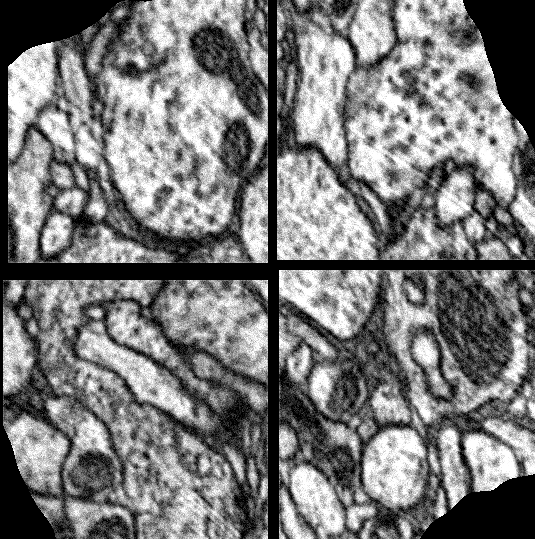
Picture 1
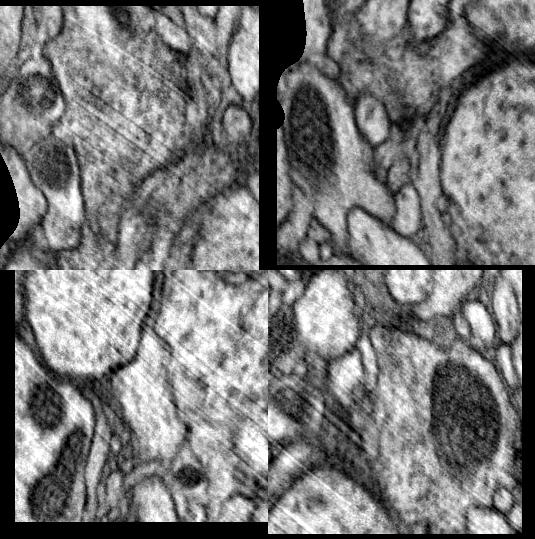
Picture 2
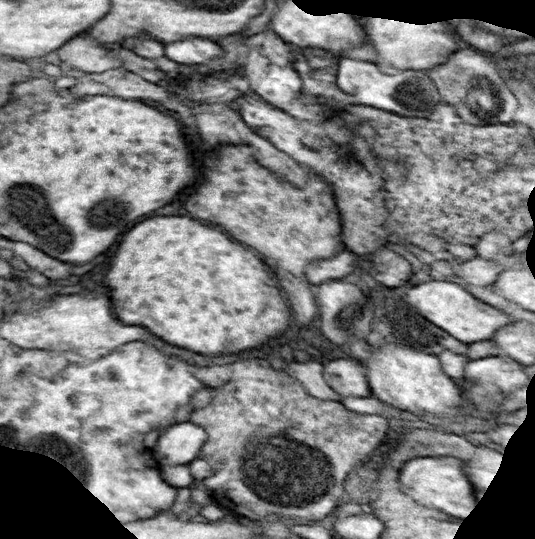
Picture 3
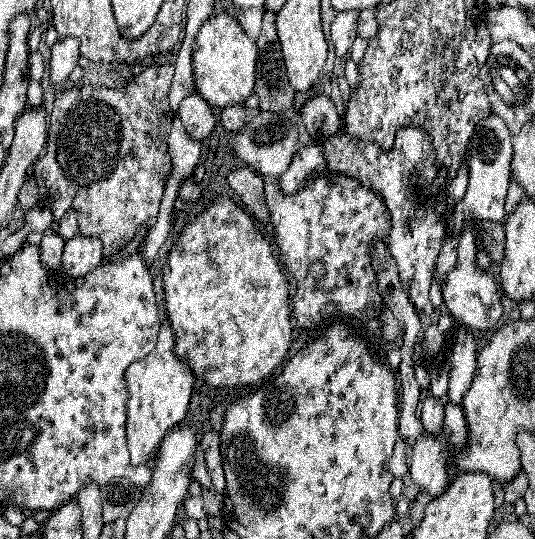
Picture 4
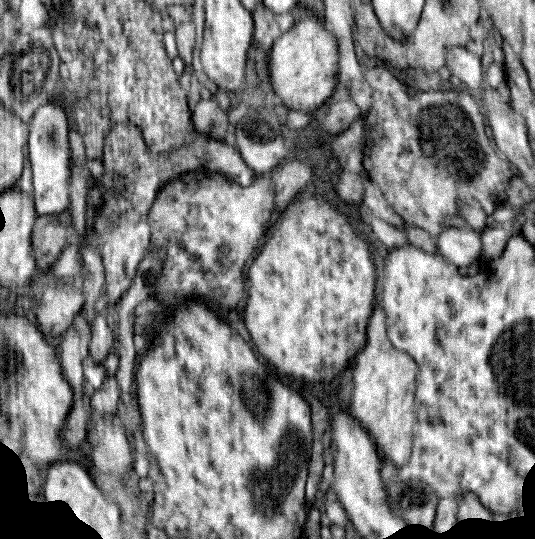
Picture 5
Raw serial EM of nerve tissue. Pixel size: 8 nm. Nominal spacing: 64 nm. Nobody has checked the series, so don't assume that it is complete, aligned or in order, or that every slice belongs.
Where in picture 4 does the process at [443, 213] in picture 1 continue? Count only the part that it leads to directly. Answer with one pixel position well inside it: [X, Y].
[82, 255]

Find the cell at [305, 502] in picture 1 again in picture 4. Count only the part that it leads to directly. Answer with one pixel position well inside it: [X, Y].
[305, 51]

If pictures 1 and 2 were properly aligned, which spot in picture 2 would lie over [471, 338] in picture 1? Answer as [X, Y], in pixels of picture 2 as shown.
[457, 419]

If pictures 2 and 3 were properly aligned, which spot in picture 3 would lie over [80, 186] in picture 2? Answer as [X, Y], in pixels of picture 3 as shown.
[393, 111]

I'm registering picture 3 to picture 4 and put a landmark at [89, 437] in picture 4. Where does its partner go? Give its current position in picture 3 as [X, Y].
[10, 380]

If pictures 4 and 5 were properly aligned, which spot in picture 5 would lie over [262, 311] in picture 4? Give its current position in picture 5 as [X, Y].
[276, 295]

